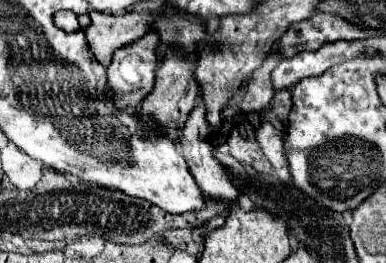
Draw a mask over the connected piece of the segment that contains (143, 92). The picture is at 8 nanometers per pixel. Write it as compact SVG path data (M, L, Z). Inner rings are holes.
M150 32L144 38L132 42L130 46L116 50L116 54L112 58L112 64L108 66L108 80L110 80L112 98L120 108L126 108L126 106L134 108L152 92L154 80L156 80L156 68L158 68L156 50L160 50L160 48L162 48L160 34Z

